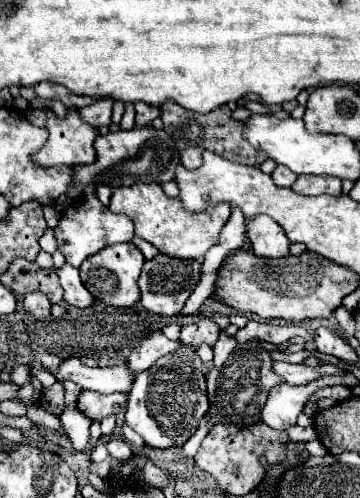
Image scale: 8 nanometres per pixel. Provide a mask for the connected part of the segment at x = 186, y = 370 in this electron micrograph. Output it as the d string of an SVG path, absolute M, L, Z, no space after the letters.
M180 344L176 352L170 352L156 360L154 366L140 372L128 392L126 422L144 438L148 446L172 448L182 446L198 428L200 420L210 408L206 394L206 376L202 372L202 360L196 348Z

